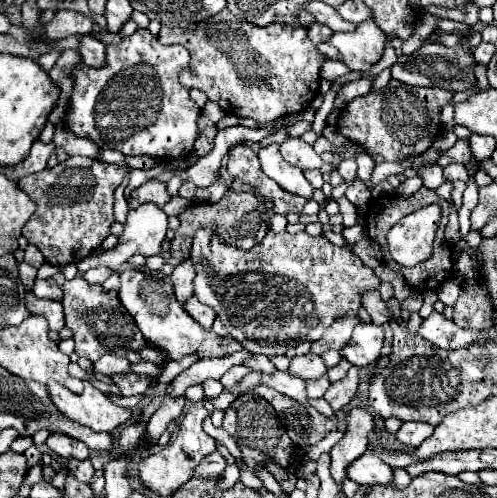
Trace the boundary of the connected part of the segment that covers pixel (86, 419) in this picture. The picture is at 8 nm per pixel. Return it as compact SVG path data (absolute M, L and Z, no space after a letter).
M49 381L47 391L59 413L93 431L105 431L105 433L115 431L131 417L129 409L113 405L89 381L85 381L85 391L81 395L71 393L67 387L59 385L57 381Z

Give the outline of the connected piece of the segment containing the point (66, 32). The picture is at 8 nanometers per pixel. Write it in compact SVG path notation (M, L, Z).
M61 9L61 11L55 13L53 21L47 25L47 37L49 39L63 39L63 37L69 37L69 35L75 35L75 33L87 35L87 33L91 33L93 25L95 23L89 15Z

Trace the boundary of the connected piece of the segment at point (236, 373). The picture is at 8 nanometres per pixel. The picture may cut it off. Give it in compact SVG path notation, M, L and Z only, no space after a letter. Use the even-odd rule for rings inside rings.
M237 365L237 367L231 367L219 381L225 385L225 387L231 387L231 385L235 385L235 383L239 383L241 381L241 377L243 375L247 375L247 373L251 373L253 369L249 369L249 367L245 367L245 365Z

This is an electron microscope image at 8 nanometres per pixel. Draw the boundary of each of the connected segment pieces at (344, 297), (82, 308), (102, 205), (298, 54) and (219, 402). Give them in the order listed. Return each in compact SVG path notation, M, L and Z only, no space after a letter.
M199 229L193 237L191 261L197 269L193 287L199 301L215 309L229 335L241 341L247 351L263 353L269 357L285 353L289 347L295 347L301 341L317 341L335 317L357 311L361 307L361 293L365 289L377 289L381 283L373 269L363 265L363 261L355 253L333 245L323 235L311 237L305 231L289 235L273 233L269 229L259 245L243 251L221 241L215 229Z
M75 277L63 283L63 293L65 325L73 331L75 353L79 357L85 357L95 363L105 353L123 357L129 349L143 349L147 345L133 317L119 303L117 291L105 293L101 285L89 285L83 277Z
M75 155L53 169L43 169L23 177L19 181L19 189L25 191L37 205L35 213L23 227L23 237L27 243L35 245L51 265L77 263L91 255L115 223L113 193L121 185L125 173L125 167Z
M223 9L211 21L203 21L193 29L171 29L163 25L159 41L189 49L191 63L179 75L179 81L187 89L203 91L225 113L267 123L309 109L311 101L319 95L319 69L325 55L309 41L307 29L303 27L255 27L231 15L229 9Z
M223 391L221 395L216 398L210 399L215 409L226 410L238 397L235 393L230 391Z

